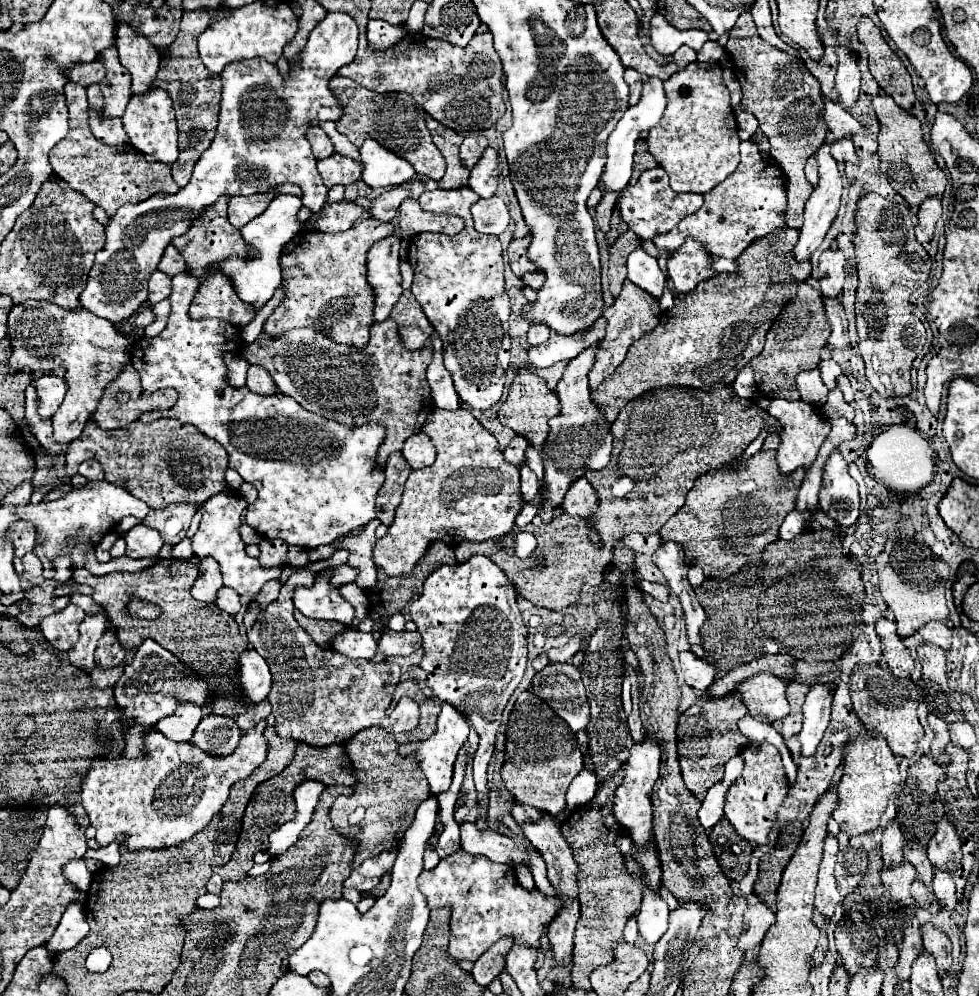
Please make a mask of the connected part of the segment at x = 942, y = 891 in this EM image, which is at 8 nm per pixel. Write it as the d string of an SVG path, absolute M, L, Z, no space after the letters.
M935 869L935 877L933 877L933 891L935 897L939 899L939 903L947 909L953 909L957 905L955 899L955 881L951 877L951 873L943 871L943 869Z

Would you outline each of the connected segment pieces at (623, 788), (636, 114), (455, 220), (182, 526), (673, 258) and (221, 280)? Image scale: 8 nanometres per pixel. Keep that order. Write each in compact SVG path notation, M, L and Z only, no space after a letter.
M645 737L641 743L631 747L631 757L625 763L625 775L621 785L615 791L613 799L613 815L623 825L629 835L633 837L635 849L647 849L651 843L655 843L653 837L653 805L651 805L651 789L655 781L659 779L659 765L661 765L661 751L655 739Z
M651 77L645 85L643 85L643 95L641 95L641 101L627 109L625 115L621 117L621 121L617 123L615 131L611 133L609 141L607 141L607 165L605 165L605 171L603 171L603 177L601 177L601 185L603 185L603 195L605 193L617 193L621 191L629 179L631 179L631 167L633 167L633 155L635 155L635 141L641 137L643 131L651 129L653 125L657 125L663 117L663 111L665 111L665 105L667 105L667 99L665 99L665 91L663 91L663 81Z
M405 199L399 207L399 231L403 239L411 239L423 231L439 231L455 235L463 229L463 219L455 215L435 215L425 211L417 201Z
M167 505L159 511L149 511L149 515L143 521L147 521L149 527L157 529L165 543L177 545L185 539L185 533L197 509L197 505Z
M687 239L679 249L675 249L669 255L669 279L675 283L675 289L679 293L693 291L697 283L705 279L713 279L717 273L711 273L711 253L707 253L707 247L699 241Z
M215 273L209 279L203 279L191 303L189 317L191 319L219 317L231 321L237 327L245 327L255 319L255 311L237 297L231 281L225 275Z

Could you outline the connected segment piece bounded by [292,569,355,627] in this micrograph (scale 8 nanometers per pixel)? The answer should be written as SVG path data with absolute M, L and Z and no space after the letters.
M323 569L315 573L315 581L311 587L295 587L292 597L294 606L309 619L337 621L353 627L355 609L341 597L339 589L331 583L331 575L333 569Z

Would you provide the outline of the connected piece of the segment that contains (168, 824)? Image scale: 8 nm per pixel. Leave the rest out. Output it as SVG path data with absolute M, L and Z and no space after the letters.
M261 719L253 729L245 731L241 735L239 747L227 755L227 757L215 757L211 753L201 751L199 747L191 743L173 743L167 737L163 737L157 731L147 733L147 757L143 759L93 759L91 771L87 773L83 785L81 785L81 797L83 797L83 807L91 819L91 825L97 829L97 841L101 847L107 847L119 831L127 831L129 837L125 845L135 851L135 849L161 849L175 845L179 841L185 841L199 833L215 813L223 807L223 803L229 797L229 789L235 781L249 777L253 769L257 769L265 757L269 743L263 735L267 727L267 721Z

